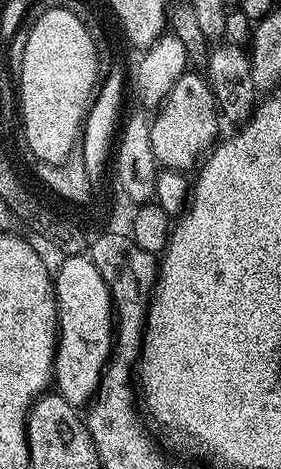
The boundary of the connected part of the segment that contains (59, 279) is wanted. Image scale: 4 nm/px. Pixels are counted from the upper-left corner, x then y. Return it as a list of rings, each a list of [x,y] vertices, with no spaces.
[[[67,256],[65,260],[52,277],[58,308],[58,346],[54,349],[52,385],[68,403],[82,407],[97,393],[110,350],[114,348],[114,307],[110,304],[108,287],[89,256]]]

